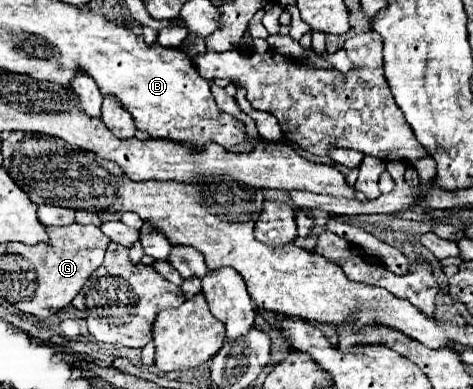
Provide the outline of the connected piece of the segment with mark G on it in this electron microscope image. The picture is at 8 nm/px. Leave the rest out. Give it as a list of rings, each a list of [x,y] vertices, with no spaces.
[[[74,223],[66,227],[46,227],[46,233],[50,237],[48,243],[18,243],[18,253],[22,253],[22,257],[34,265],[34,297],[30,297],[30,301],[18,301],[18,309],[32,313],[38,319],[46,319],[58,309],[70,305],[88,277],[102,265],[106,247],[110,243],[110,239],[96,225]]]

